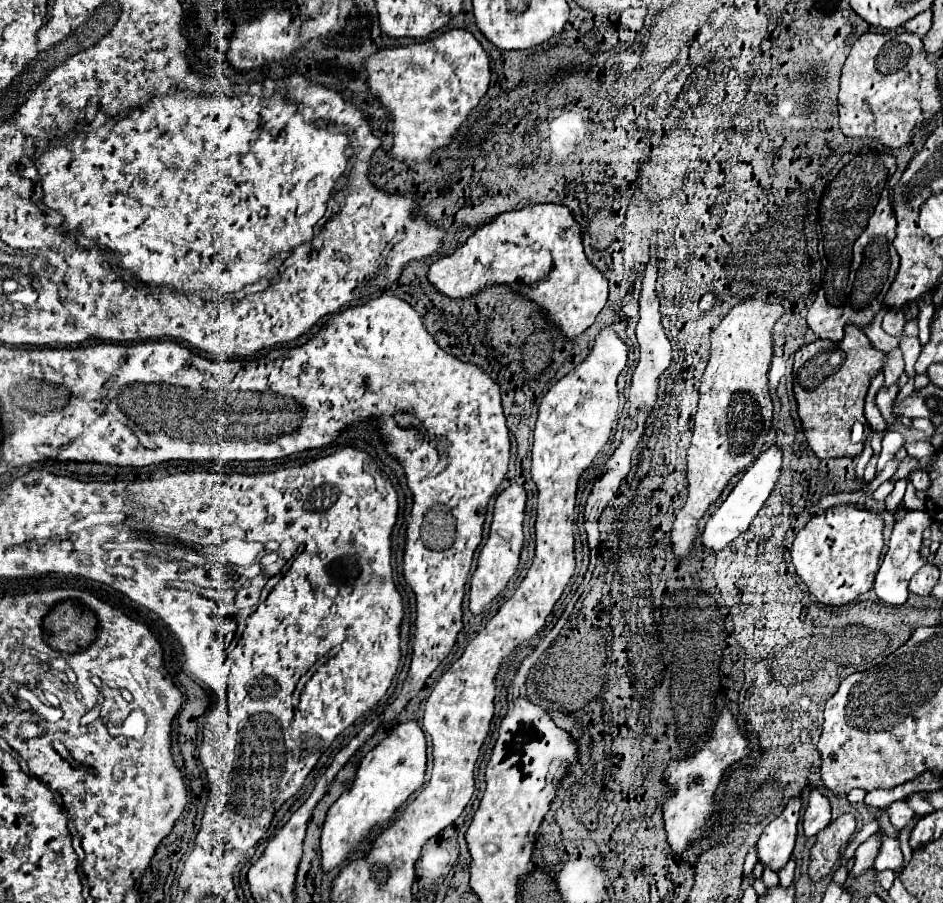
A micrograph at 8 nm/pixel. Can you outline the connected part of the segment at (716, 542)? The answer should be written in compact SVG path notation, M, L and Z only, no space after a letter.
M770 447L768 451L764 451L754 465L744 473L744 477L738 481L738 485L730 491L730 495L722 501L722 505L710 515L704 533L700 537L702 547L710 553L718 553L722 551L732 539L736 539L740 533L744 533L748 529L748 525L752 523L752 519L756 517L756 513L762 509L764 501L768 499L768 495L772 493L776 481L778 481L778 473L780 473L780 465L782 465L782 451L778 447Z

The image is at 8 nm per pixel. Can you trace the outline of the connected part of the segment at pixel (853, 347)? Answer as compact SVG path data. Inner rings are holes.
M846 325L844 339L838 343L816 339L796 351L792 389L798 403L802 431L816 457L856 457L862 453L864 443L852 443L850 431L854 423L868 425L864 417L864 399L872 377L882 371L882 367L884 353L872 349L868 337L856 325Z

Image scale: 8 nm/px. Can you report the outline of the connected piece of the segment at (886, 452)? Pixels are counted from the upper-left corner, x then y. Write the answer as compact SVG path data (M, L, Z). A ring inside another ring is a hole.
M886 430L882 440L882 450L877 462L876 469L882 471L887 461L895 458L896 453L904 445L904 439L899 432Z

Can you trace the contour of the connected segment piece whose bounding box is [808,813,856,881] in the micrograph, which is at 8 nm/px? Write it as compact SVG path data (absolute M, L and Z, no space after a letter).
M846 813L818 833L818 841L812 847L810 855L810 869L808 869L810 879L818 881L830 873L830 869L840 857L842 847L848 845L854 831L856 831L856 819L854 815Z

